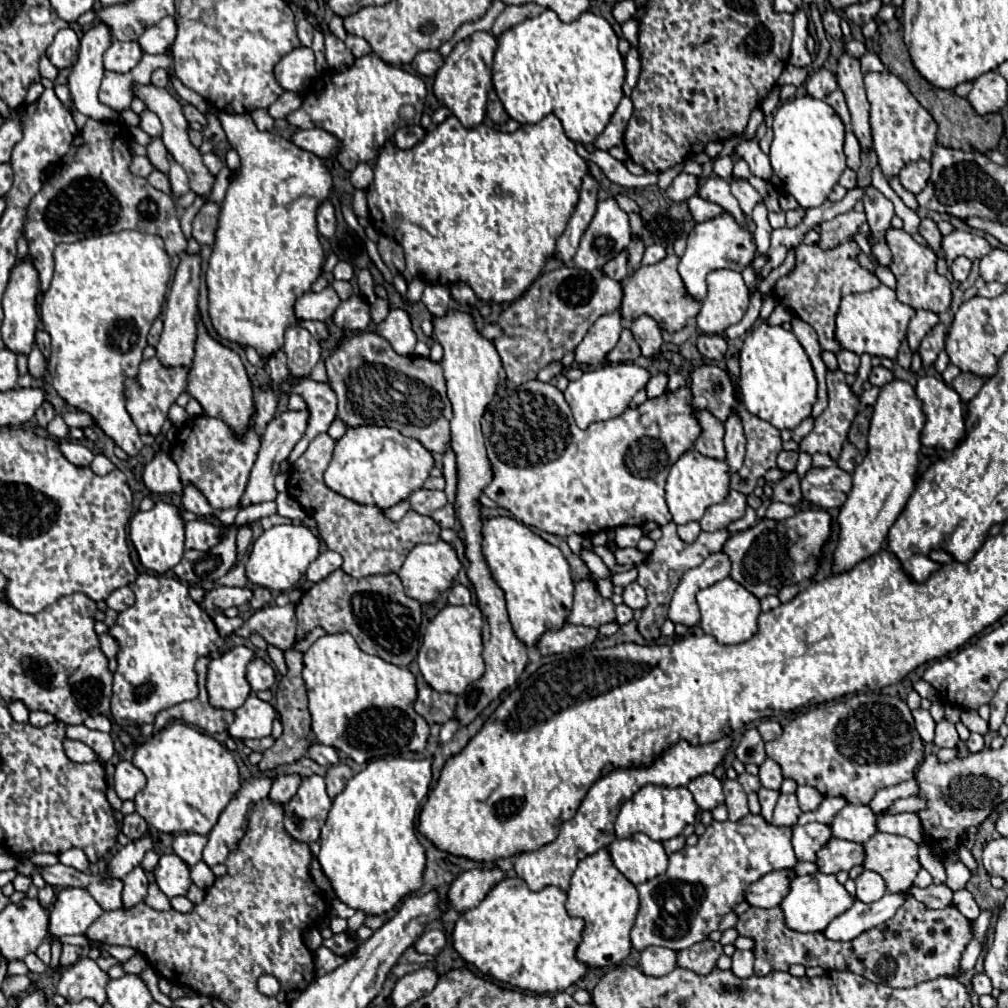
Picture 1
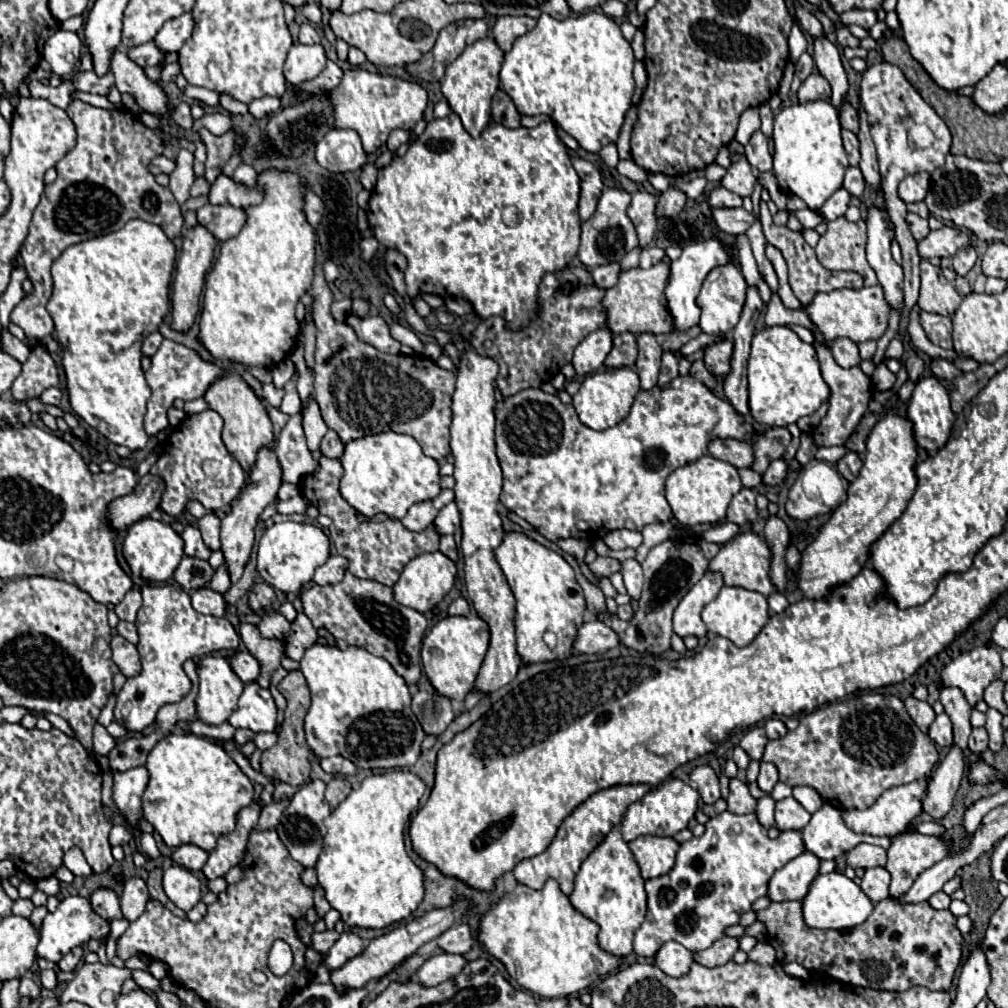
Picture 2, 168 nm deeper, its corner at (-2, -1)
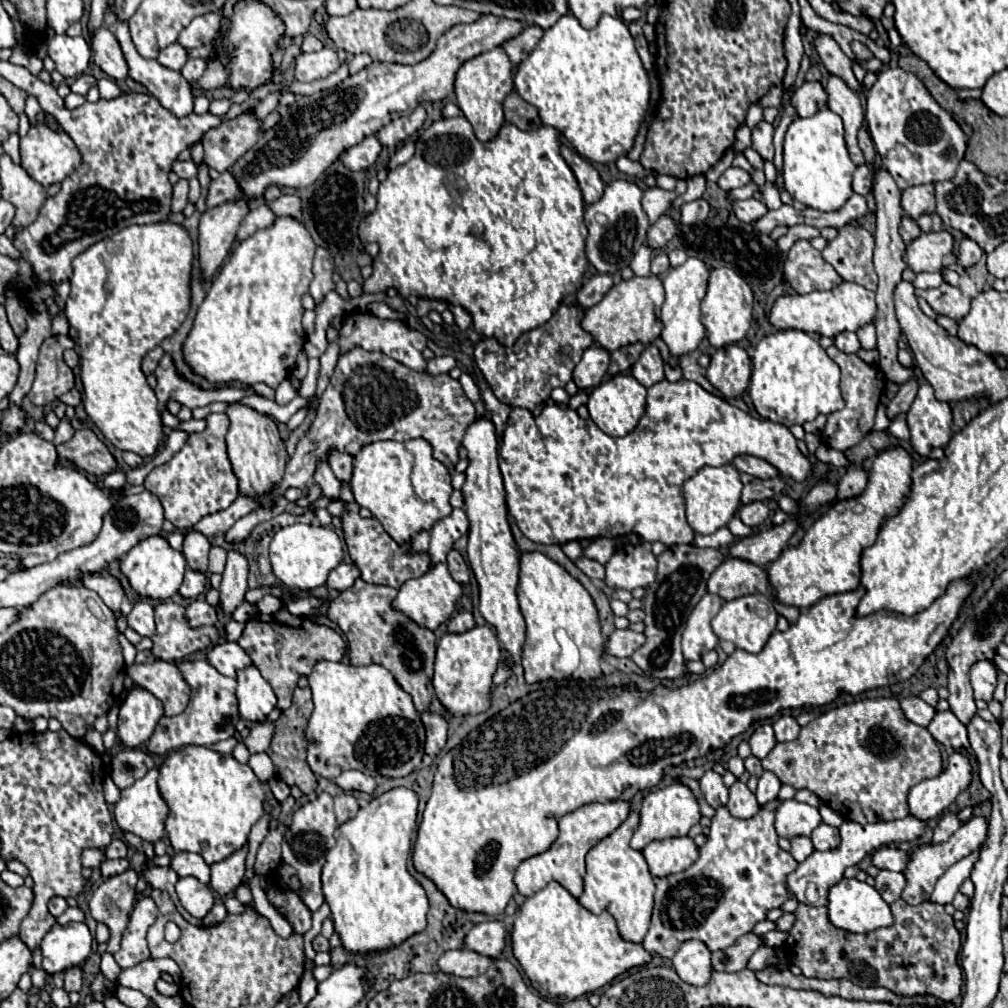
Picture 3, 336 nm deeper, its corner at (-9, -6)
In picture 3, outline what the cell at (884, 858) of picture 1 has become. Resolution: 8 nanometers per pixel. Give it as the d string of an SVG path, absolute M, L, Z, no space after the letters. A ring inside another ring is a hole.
M974 815L970 821L962 823L960 829L946 841L946 843L940 843L940 845L924 845L920 847L918 851L914 851L910 855L910 861L908 861L908 867L904 871L906 875L906 889L902 893L902 899L908 903L908 905L920 905L924 901L930 899L932 895L932 889L936 885L936 881L946 873L948 867L952 867L956 861L968 857L968 853L976 851L984 841L986 841L986 833L988 833L988 821L986 817L982 815Z

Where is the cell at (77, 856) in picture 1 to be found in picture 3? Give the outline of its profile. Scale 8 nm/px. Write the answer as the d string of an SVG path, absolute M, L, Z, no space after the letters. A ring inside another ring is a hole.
M84 849L84 853L82 853L82 865L84 867L98 869L102 861L104 861L104 853L100 849Z

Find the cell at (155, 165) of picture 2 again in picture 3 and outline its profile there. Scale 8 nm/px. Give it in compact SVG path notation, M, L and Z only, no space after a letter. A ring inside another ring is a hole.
M188 159L188 161L174 161L174 167L172 169L182 179L192 179L192 177L198 175L198 167L196 167L196 163L192 159Z

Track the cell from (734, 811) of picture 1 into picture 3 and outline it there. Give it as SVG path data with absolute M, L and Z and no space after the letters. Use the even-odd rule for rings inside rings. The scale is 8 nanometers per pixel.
M736 781L730 787L730 799L728 799L726 807L732 813L732 817L736 817L736 819L750 819L760 811L760 805L758 805L754 793L742 781Z

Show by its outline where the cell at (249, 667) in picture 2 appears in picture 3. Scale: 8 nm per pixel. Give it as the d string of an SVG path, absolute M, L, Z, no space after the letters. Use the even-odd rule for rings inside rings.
M218 643L206 651L206 661L226 677L236 677L236 669L252 665L250 657L238 643Z

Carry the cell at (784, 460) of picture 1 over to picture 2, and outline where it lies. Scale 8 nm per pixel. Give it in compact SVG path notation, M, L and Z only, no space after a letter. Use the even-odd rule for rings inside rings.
M779 458L779 460L773 460L767 468L767 472L763 474L763 484L767 486L775 486L775 484L781 484L787 476L787 462L785 458Z

